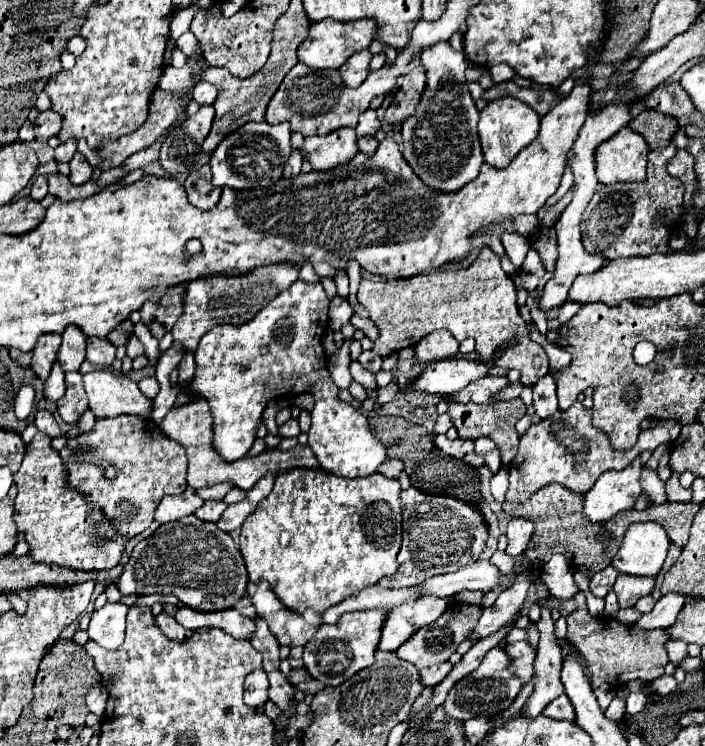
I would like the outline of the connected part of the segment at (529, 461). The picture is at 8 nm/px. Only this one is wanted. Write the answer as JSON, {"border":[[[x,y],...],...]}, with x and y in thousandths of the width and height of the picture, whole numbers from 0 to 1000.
{"border":[[[816,540],[804,551],[790,551],[787,556],[782,556],[782,562],[756,567],[739,583],[736,607],[722,626],[722,655],[716,661],[716,669],[725,674],[742,674],[779,647],[796,647],[807,658],[827,664],[841,653],[841,647],[852,634],[864,629],[872,631],[887,629],[912,605],[926,605],[938,594],[952,594],[960,588],[960,583],[963,583],[963,567],[957,564],[932,567],[929,572],[906,580],[904,597],[898,597],[898,602],[872,605],[867,599],[864,583],[841,572],[838,548],[830,548],[824,540]]]}

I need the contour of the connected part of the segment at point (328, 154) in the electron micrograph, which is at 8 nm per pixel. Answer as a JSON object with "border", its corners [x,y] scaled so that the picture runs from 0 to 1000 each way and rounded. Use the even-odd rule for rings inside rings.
{"border":[[[481,173],[461,184],[433,184],[424,202],[444,221],[444,229],[467,229],[506,208],[504,173]]]}

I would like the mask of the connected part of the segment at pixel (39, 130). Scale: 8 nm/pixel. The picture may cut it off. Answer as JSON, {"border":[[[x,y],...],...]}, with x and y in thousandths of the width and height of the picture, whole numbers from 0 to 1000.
{"border":[[[58,149],[55,157],[50,160],[50,181],[52,181],[52,189],[67,189],[70,184],[81,181],[84,173],[87,173],[87,165],[89,165],[89,157],[81,151],[81,149]]]}

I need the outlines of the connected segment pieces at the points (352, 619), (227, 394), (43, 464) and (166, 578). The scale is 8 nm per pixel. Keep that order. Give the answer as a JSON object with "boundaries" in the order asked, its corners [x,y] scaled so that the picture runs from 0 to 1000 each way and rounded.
{"boundaries":[[[[501,819],[487,822],[475,838],[458,838],[452,846],[438,857],[430,875],[433,897],[455,913],[458,918],[481,918],[501,908],[515,894],[523,894],[532,883],[529,875],[535,870],[540,854],[540,838],[546,832],[549,819]]],[[[421,374],[407,390],[399,390],[362,428],[328,438],[328,436],[311,436],[294,444],[288,454],[282,457],[282,465],[277,471],[277,505],[268,513],[271,532],[291,535],[299,546],[302,559],[302,602],[313,610],[316,618],[330,621],[350,610],[362,591],[362,575],[367,570],[367,559],[379,540],[399,529],[424,529],[424,527],[444,527],[447,543],[441,551],[441,575],[438,575],[438,599],[444,602],[450,618],[455,626],[467,634],[475,634],[481,639],[521,639],[526,634],[535,634],[538,623],[546,621],[549,605],[538,588],[529,586],[521,559],[504,551],[495,540],[478,535],[478,516],[470,513],[470,505],[464,500],[464,476],[455,465],[458,446],[464,441],[464,412],[467,398],[455,379],[433,379]]],[[[61,580],[47,586],[38,597],[30,629],[21,637],[21,647],[27,661],[21,669],[18,696],[24,709],[35,714],[41,744],[50,755],[75,755],[115,765],[143,765],[169,755],[180,723],[166,717],[157,701],[146,696],[143,685],[98,653],[92,623],[84,607],[72,602],[72,586]]],[[[265,690],[248,701],[228,704],[214,720],[191,731],[169,771],[166,790],[172,798],[248,798],[260,811],[274,816],[308,819],[330,814],[345,800],[350,779],[345,747],[325,714],[316,714],[305,701]]]]}

